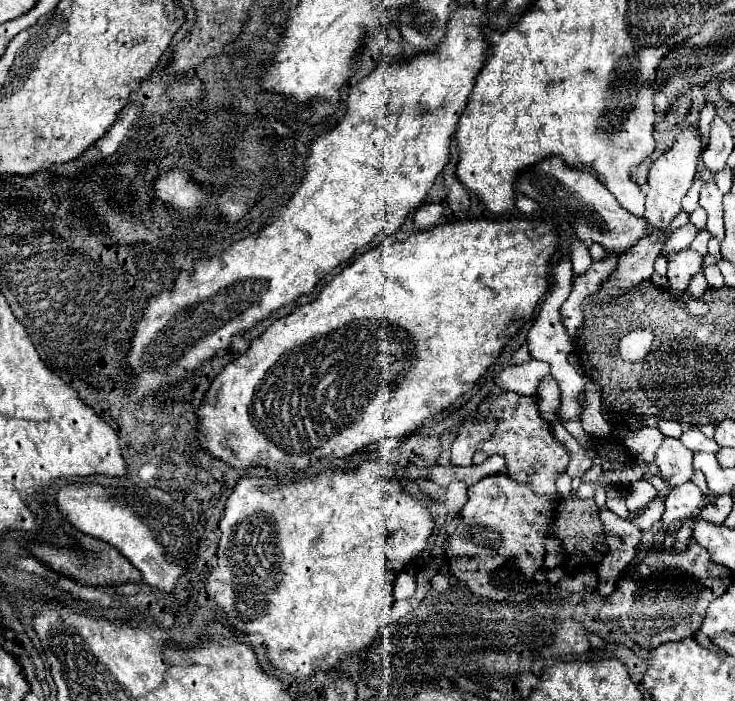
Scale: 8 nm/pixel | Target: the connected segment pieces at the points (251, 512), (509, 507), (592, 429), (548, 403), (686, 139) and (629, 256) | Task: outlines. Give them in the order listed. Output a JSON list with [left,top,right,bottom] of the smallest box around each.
[[206,437,434,685],[448,475,556,603],[582,381,612,437],[538,375,558,423],[644,129,704,227],[596,237,662,301]]

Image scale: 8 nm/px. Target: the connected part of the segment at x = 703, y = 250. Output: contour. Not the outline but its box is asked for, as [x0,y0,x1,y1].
[691,230,711,256]

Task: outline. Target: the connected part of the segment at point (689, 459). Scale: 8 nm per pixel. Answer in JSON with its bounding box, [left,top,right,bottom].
[656,437,694,487]

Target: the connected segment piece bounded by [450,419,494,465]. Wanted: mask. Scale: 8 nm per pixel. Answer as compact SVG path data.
M466 421L458 433L458 437L452 443L452 457L450 461L454 465L472 465L472 455L476 451L476 445L490 437L494 429L494 421Z

